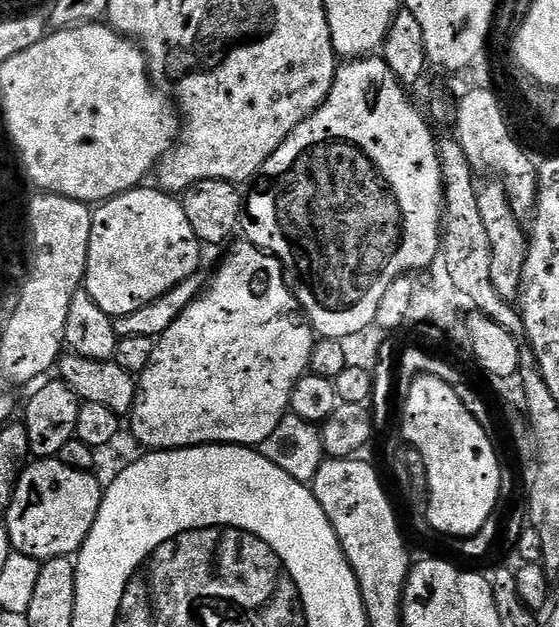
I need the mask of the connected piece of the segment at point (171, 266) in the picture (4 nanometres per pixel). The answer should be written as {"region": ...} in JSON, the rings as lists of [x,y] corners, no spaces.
{"region":[[[139,185],[132,191],[125,191],[115,199],[107,199],[93,212],[92,237],[88,241],[84,289],[112,317],[127,315],[140,309],[145,303],[164,297],[168,289],[180,285],[188,277],[198,275],[202,263],[204,244],[192,231],[181,198],[167,193],[157,186]]]}

